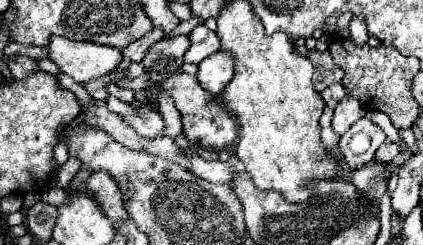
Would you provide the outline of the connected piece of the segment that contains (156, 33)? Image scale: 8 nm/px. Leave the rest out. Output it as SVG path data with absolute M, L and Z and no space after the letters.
M153 27L153 31L151 31L151 33L147 33L145 37L141 37L139 41L133 41L131 45L127 45L127 47L121 51L121 55L123 55L123 57L127 57L127 59L131 59L131 63L139 63L139 61L143 59L143 55L145 55L147 47L149 47L149 45L153 45L155 41L159 41L161 37L163 37L163 31Z

